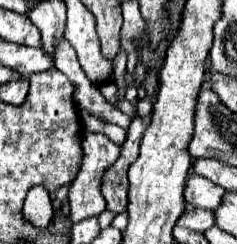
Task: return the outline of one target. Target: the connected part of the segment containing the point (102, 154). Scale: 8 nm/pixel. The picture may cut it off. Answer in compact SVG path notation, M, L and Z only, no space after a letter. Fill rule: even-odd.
M86 132L84 140L82 140L82 148L84 148L84 160L82 160L82 168L76 176L76 180L70 186L70 194L68 194L68 202L70 202L70 220L72 224L102 214L106 210L106 200L102 196L100 184L102 184L102 176L104 172L118 160L120 154L120 146L114 144L110 138L106 138L104 134L94 134L94 132Z

